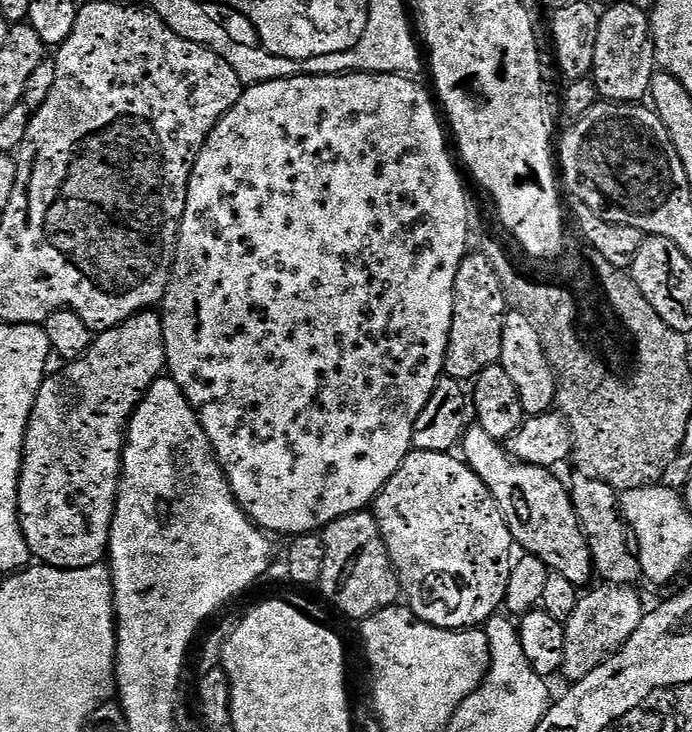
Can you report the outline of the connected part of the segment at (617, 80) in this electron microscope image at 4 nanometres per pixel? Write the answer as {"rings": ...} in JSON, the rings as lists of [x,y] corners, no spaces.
{"rings":[[[612,4],[603,9],[598,22],[598,42],[594,42],[594,66],[590,77],[596,84],[597,97],[614,104],[643,101],[652,91],[652,78],[657,68],[649,13],[636,4]]]}

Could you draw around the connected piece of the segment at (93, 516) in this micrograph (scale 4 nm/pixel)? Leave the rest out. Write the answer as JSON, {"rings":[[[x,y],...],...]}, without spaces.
{"rings":[[[145,310],[131,316],[126,322],[114,326],[110,330],[99,333],[82,358],[67,361],[61,372],[53,371],[45,379],[44,385],[38,390],[36,401],[30,414],[30,422],[24,439],[24,464],[20,468],[20,525],[33,557],[39,563],[48,564],[51,568],[89,568],[101,563],[108,550],[108,539],[112,529],[112,519],[116,509],[116,487],[120,485],[120,462],[124,459],[124,437],[128,431],[128,420],[132,411],[140,404],[149,386],[159,380],[166,368],[164,359],[164,321],[161,313],[156,310]]]}

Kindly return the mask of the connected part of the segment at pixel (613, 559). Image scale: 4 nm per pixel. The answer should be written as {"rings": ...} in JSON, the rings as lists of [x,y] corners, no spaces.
{"rings":[[[579,475],[570,480],[572,505],[578,514],[584,537],[588,539],[595,575],[605,584],[639,585],[642,566],[639,555],[632,552],[628,545],[630,536],[626,531],[624,517],[620,515],[620,496],[615,488],[602,482],[597,476]]]}

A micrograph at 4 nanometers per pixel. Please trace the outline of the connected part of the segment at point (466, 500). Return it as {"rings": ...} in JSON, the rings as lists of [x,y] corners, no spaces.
{"rings":[[[409,452],[376,496],[374,515],[396,577],[400,579],[403,599],[419,620],[435,628],[476,630],[501,611],[514,563],[514,541],[490,490],[459,455]]]}

